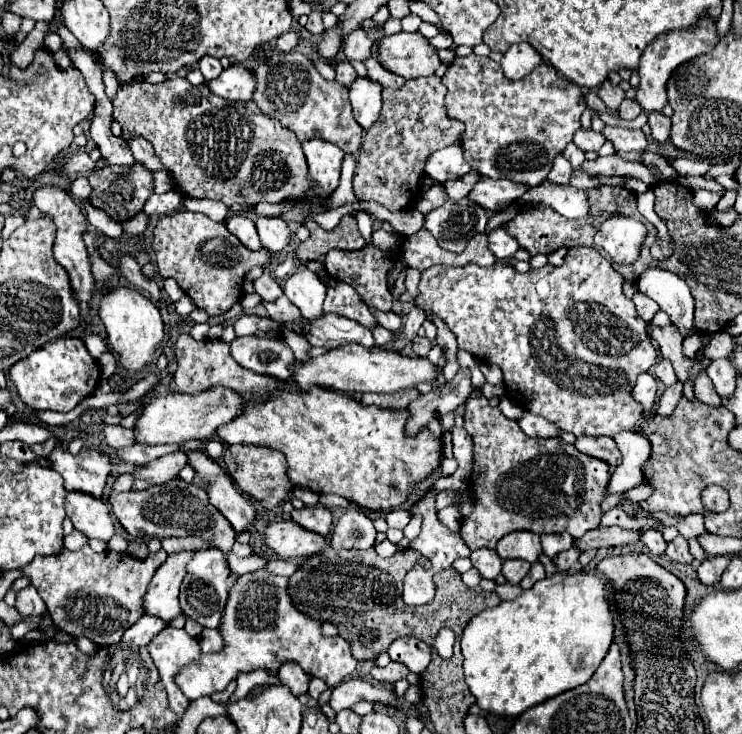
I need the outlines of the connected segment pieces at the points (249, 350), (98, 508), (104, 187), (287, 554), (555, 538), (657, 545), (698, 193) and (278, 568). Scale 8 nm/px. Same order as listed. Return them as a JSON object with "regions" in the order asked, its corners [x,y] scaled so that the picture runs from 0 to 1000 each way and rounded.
{"regions":[[[[342,458],[318,460],[310,469],[310,477],[313,485],[323,493],[323,499],[375,518],[385,518],[388,501],[399,493],[394,477],[380,460],[375,463],[350,463]]],[[[92,670],[89,676],[89,703],[105,725],[116,733],[148,736],[154,730],[154,708],[146,689],[113,670]]],[[[181,223],[178,229],[164,229],[164,226],[137,226],[121,234],[119,240],[124,264],[121,264],[121,278],[127,283],[140,286],[154,302],[167,302],[181,297],[186,289],[191,289],[197,272],[205,264],[205,234],[197,232],[191,223]]],[[[380,708],[356,722],[356,744],[375,755],[375,760],[415,760],[439,744],[439,733],[407,722],[396,708]]],[[[730,728],[728,738],[730,738],[730,752],[744,760],[747,755],[752,755],[757,749],[771,747],[774,736],[768,733],[768,728]]],[[[875,721],[867,725],[864,736],[879,755],[887,757],[895,755],[895,749],[898,749],[898,738],[895,738],[892,728],[889,728],[889,723],[885,721]]],[[[949,257],[938,259],[934,264],[937,281],[950,290],[956,290],[964,285],[966,277],[972,271],[972,266],[969,263],[957,262]]],[[[367,763],[367,766],[361,766],[358,774],[367,777],[367,779],[372,779],[377,785],[389,787],[396,782],[396,777],[402,774],[402,766],[396,766],[396,763]]]]}

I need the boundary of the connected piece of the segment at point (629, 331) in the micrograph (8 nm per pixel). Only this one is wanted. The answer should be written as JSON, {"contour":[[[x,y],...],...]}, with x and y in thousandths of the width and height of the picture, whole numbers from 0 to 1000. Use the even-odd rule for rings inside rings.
{"contour":[[[774,335],[774,338],[765,338],[765,346],[763,346],[763,354],[757,362],[736,360],[730,365],[712,368],[709,373],[701,373],[687,360],[677,360],[677,357],[668,357],[660,365],[650,365],[642,360],[631,360],[631,362],[596,362],[596,360],[590,360],[590,362],[582,362],[582,365],[569,371],[569,379],[563,387],[563,403],[558,406],[558,414],[590,428],[601,439],[601,444],[609,450],[609,455],[615,458],[615,466],[620,474],[631,477],[647,493],[652,490],[658,496],[668,496],[679,510],[682,537],[687,542],[698,545],[706,559],[736,569],[739,575],[749,578],[755,586],[768,589],[774,594],[779,594],[779,591],[827,594],[838,586],[854,586],[865,575],[868,559],[865,559],[863,548],[854,548],[852,529],[854,529],[860,510],[876,504],[884,496],[884,477],[879,471],[879,463],[871,455],[871,439],[860,431],[854,411],[838,401],[838,387],[841,387],[838,373],[833,373],[825,365],[825,357],[809,341],[790,338],[790,335]]]}

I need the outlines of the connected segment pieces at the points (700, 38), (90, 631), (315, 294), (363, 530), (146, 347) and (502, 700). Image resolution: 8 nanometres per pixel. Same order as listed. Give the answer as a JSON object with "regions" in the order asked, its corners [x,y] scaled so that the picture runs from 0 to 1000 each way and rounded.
{"regions":[[[[941,25],[941,33],[930,41],[908,41],[908,44],[895,44],[887,52],[881,52],[871,68],[865,71],[863,79],[863,90],[860,90],[860,101],[863,101],[863,114],[860,114],[860,125],[857,125],[857,136],[865,144],[865,150],[871,153],[889,153],[892,144],[900,139],[898,134],[898,112],[903,106],[903,101],[908,98],[911,90],[916,90],[919,84],[927,84],[927,79],[938,79],[941,74],[951,74],[957,71],[968,57],[968,46],[965,46],[965,27],[962,25]]],[[[113,744],[105,752],[84,749],[78,757],[46,760],[46,766],[32,771],[30,779],[54,807],[67,842],[81,858],[97,866],[116,866],[129,880],[154,880],[194,837],[194,809],[208,777],[213,777],[221,763],[221,749],[199,755],[197,763],[183,763],[151,749],[129,755],[121,744]]],[[[415,365],[394,373],[385,381],[383,401],[404,422],[407,433],[420,436],[420,433],[434,431],[434,411],[437,411],[437,403],[439,403],[439,390]]],[[[469,692],[453,708],[450,722],[445,728],[445,744],[450,744],[450,749],[458,749],[458,747],[493,749],[493,747],[501,747],[504,738],[507,738],[504,714],[482,692]]],[[[159,390],[159,392],[146,392],[137,398],[132,431],[137,433],[143,444],[146,466],[151,477],[162,482],[162,496],[175,507],[191,504],[191,499],[197,499],[205,490],[213,469],[221,460],[221,439],[216,433],[213,420],[189,398]]],[[[749,779],[722,793],[714,804],[706,804],[698,815],[650,831],[633,842],[623,861],[620,880],[625,894],[625,924],[633,943],[642,948],[642,959],[668,975],[695,978],[714,962],[787,932],[814,899],[827,866],[817,801],[819,793],[803,782]]]]}

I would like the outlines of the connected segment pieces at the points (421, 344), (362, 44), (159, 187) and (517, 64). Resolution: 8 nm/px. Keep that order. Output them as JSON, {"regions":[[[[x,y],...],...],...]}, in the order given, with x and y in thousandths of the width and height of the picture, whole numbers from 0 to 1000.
{"regions":[[[[561,458],[558,463],[555,463],[555,480],[561,482],[561,485],[566,485],[566,488],[574,488],[577,485],[577,480],[580,480],[580,474],[582,474],[582,466],[577,463],[577,460],[566,460],[566,458]]],[[[480,41],[480,46],[466,52],[464,57],[464,76],[469,84],[477,82],[493,84],[493,79],[499,79],[499,68],[501,68],[501,54],[493,49],[491,41]]],[[[224,234],[208,237],[208,262],[210,262],[210,264],[226,262],[226,259],[232,259],[232,256],[235,256],[235,251],[232,251],[229,237],[224,237]]],[[[698,57],[698,60],[687,63],[687,68],[679,74],[679,79],[674,82],[674,90],[677,90],[677,98],[679,98],[682,106],[704,109],[728,84],[730,84],[730,76],[714,60]]]]}

